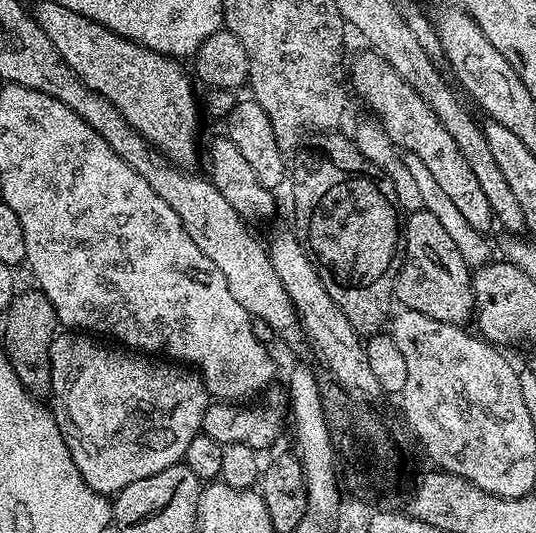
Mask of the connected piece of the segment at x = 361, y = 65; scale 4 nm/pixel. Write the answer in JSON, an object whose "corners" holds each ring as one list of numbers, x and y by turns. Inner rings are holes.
{"corners":[[365,50,365,53,355,57,353,64,351,60,347,68,347,76,351,81,352,91,354,88,365,99,366,106,374,112,370,113,391,138,393,145,400,151,402,148,402,153,422,159,427,165,427,170,431,170,435,182,439,182,439,187,447,193,447,198,455,202,455,207,459,210,459,214,463,214,463,219,469,225,475,226,477,232,489,234,489,231,495,228,491,205,487,202,487,197,483,194,474,171,463,158,459,146,455,144,446,127,439,122,431,106,392,69,381,55,372,50]]}

